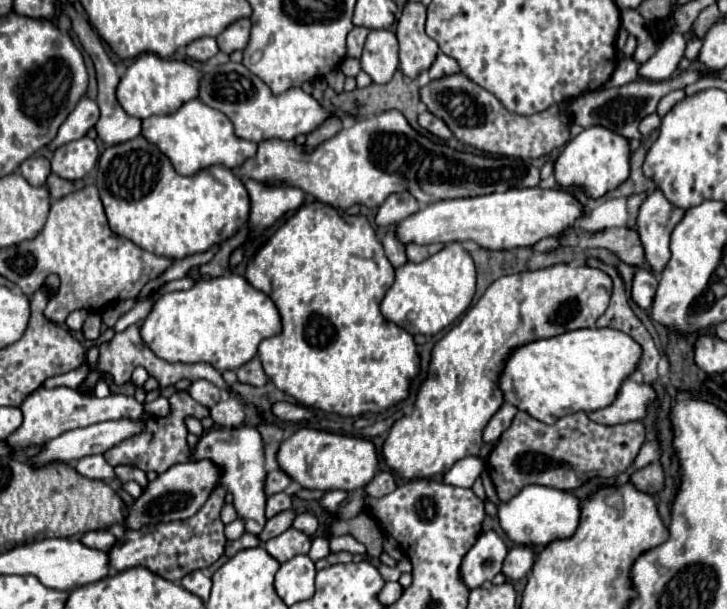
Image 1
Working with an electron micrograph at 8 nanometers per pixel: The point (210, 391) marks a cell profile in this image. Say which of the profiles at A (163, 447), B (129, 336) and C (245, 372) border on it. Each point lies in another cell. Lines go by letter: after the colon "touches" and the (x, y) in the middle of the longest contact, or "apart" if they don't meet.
A: touches (196, 400)
B: touches (211, 382)
C: apart

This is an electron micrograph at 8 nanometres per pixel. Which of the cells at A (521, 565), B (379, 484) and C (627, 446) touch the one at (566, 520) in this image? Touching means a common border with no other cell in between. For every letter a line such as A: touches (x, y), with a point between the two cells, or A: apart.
A: touches (523, 544)
B: apart
C: touches (536, 484)

